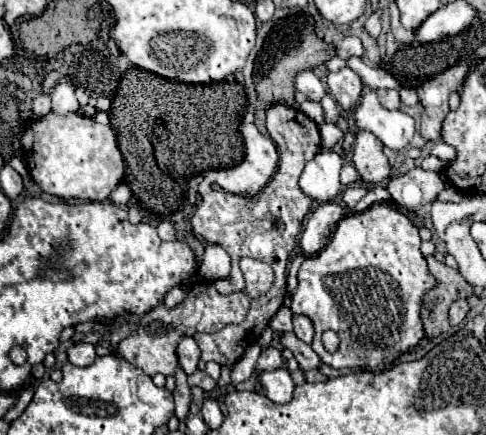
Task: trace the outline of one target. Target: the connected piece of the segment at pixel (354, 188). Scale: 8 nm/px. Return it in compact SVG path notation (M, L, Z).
M354 183L354 185L346 187L346 191L344 191L344 203L350 205L350 207L354 207L354 203L358 203L366 193L368 193L368 189L364 185Z

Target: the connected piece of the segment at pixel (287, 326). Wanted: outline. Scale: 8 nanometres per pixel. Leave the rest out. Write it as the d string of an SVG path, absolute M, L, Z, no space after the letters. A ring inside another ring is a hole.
M280 307L280 311L270 321L270 327L272 327L272 331L276 331L280 335L286 333L286 331L292 331L292 313L290 313L290 309Z

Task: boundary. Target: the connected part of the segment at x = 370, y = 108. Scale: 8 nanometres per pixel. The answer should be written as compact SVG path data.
M366 91L354 111L354 121L358 129L374 133L386 147L404 149L414 135L414 119L396 109L390 111L380 105L374 91Z

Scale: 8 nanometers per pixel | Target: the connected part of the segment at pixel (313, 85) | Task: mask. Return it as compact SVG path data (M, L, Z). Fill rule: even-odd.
M306 69L296 75L296 91L302 91L310 101L320 101L326 93L322 81L312 69Z

